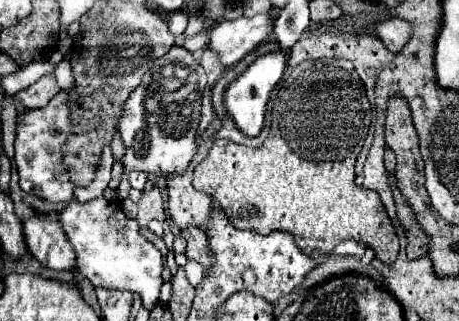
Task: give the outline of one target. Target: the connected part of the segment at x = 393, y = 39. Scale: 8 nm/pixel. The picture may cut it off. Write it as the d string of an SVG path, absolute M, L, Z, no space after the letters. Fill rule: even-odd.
M383 19L377 21L375 25L377 25L377 37L391 53L397 53L409 41L411 29L403 19Z

